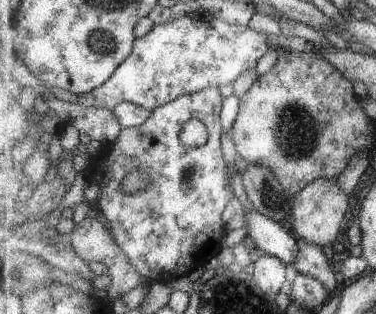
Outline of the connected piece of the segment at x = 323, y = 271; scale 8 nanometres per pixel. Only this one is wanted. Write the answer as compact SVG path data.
M300 239L298 248L296 260L291 266L303 275L323 280L330 292L334 292L335 289L340 287L339 278L337 279L335 271L331 269L329 259L323 253L321 246L308 242L306 239Z

